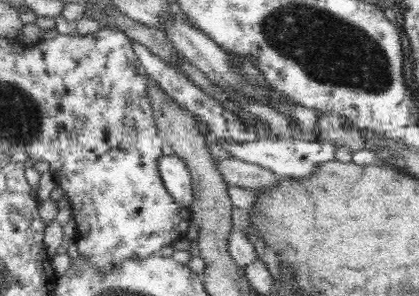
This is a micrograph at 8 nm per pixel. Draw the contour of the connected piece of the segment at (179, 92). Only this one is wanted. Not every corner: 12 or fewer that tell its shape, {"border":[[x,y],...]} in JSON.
{"border":[[132,42],[151,81],[211,134],[237,142],[259,138],[223,107],[152,50]]}

